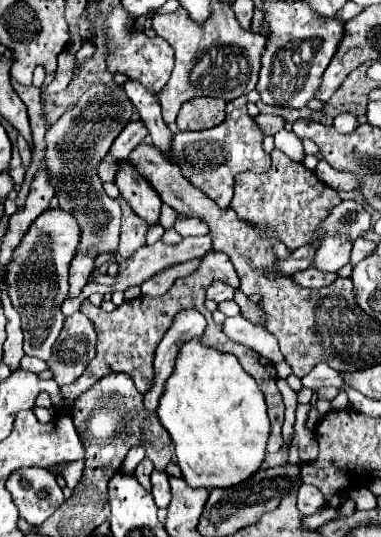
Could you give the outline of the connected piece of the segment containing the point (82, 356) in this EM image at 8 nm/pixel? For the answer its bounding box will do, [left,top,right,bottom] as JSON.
[49,311,97,385]

